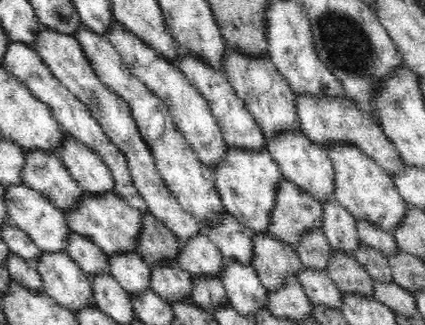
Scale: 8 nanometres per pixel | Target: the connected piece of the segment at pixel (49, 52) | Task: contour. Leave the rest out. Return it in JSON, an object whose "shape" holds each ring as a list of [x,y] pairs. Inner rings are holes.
{"shape":[[[39,27],[39,33],[35,37],[33,49],[43,58],[53,75],[77,96],[90,109],[90,114],[101,124],[103,131],[127,156],[127,163],[135,188],[147,203],[149,213],[161,221],[167,229],[175,233],[181,243],[189,242],[201,232],[201,228],[193,215],[189,214],[178,203],[176,196],[169,190],[164,179],[159,174],[155,165],[155,158],[147,142],[143,140],[137,122],[133,118],[129,104],[121,99],[115,92],[101,83],[95,70],[89,64],[89,60],[81,48],[81,44],[75,36],[53,31],[48,27]]]}

